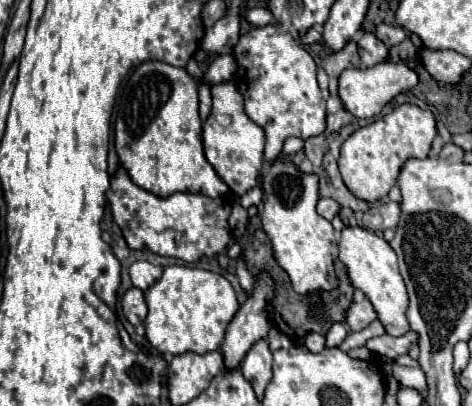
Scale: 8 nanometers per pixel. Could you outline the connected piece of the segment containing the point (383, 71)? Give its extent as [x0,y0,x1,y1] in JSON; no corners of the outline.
[339,62,417,118]

